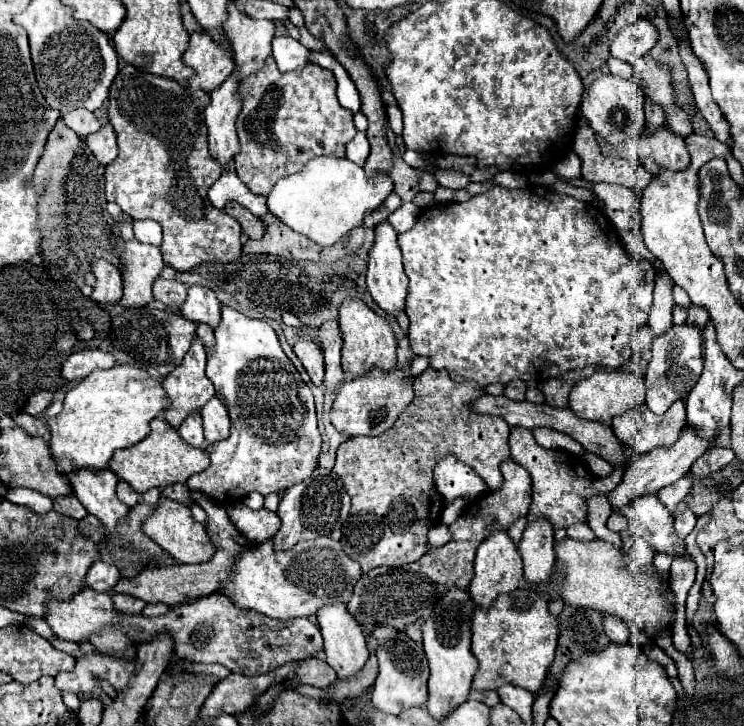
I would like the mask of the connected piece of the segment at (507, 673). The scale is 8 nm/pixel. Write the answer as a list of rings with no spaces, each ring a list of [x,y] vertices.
[[[517,588],[499,596],[489,612],[477,608],[471,618],[471,652],[479,662],[473,678],[473,690],[497,690],[503,684],[513,684],[535,694],[553,662],[559,638],[559,620],[549,618],[547,600],[535,592]]]

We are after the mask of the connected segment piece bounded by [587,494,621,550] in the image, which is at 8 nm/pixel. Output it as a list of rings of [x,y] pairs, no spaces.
[[[599,494],[599,496],[593,496],[589,498],[589,516],[587,516],[587,524],[589,528],[595,532],[595,536],[599,540],[605,540],[609,544],[613,544],[613,548],[621,550],[621,536],[617,532],[611,532],[607,530],[607,518],[611,516],[611,506],[609,506],[609,500],[605,494]]]

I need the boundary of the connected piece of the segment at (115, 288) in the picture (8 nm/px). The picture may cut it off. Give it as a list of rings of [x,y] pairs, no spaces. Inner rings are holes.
[[[97,260],[93,262],[93,274],[97,278],[97,284],[93,288],[93,300],[99,304],[117,304],[121,300],[123,294],[123,278],[121,272],[105,262],[105,260]]]

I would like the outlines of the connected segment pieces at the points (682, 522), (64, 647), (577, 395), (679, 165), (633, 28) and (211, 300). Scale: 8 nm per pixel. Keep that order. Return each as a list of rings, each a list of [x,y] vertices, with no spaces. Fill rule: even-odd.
[[[679,502],[677,506],[677,512],[675,512],[675,530],[677,530],[677,536],[683,540],[697,524],[697,516],[687,508],[685,502]]]
[[[55,636],[50,643],[56,648],[59,649],[61,651],[66,652],[67,654],[70,654],[71,656],[75,657],[75,658],[80,658],[81,656],[83,656],[79,645],[77,643],[74,642],[68,642],[68,641],[64,641],[59,639],[57,636]]]
[[[597,370],[591,378],[585,378],[575,384],[569,396],[569,408],[583,420],[591,422],[609,422],[615,416],[633,410],[645,404],[645,382],[641,376],[619,370]]]
[[[667,124],[651,136],[641,136],[637,140],[637,152],[643,166],[653,176],[657,176],[659,170],[687,170],[691,162],[685,140],[675,136]]]
[[[639,18],[635,24],[625,26],[617,34],[617,38],[611,44],[611,56],[635,64],[655,46],[657,38],[657,28],[649,20]]]
[[[189,286],[187,292],[189,296],[181,308],[181,314],[191,322],[201,322],[215,330],[221,320],[221,304],[215,294],[205,286]]]

